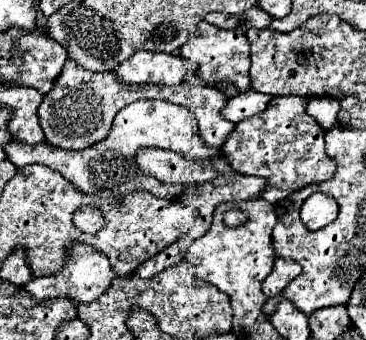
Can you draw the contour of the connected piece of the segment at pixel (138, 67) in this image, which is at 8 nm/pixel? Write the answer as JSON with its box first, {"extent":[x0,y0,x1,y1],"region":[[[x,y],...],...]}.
{"extent":[114,50,196,86],"region":[[[138,50],[132,58],[122,62],[114,72],[122,84],[162,84],[176,86],[182,78],[196,70],[196,64],[174,54],[158,54]]]}

